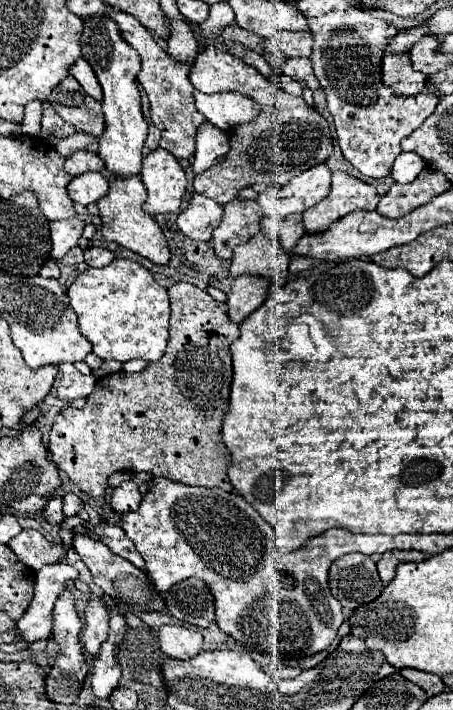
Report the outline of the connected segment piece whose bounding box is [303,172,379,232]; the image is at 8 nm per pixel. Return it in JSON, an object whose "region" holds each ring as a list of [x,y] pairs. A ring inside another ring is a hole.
{"region":[[[335,172],[329,196],[303,212],[305,232],[323,232],[353,210],[375,210],[377,202],[379,194],[375,186],[365,184],[347,172]]]}

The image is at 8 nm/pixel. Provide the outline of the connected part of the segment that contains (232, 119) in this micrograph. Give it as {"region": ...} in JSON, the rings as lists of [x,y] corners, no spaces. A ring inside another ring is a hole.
{"region":[[[195,90],[197,110],[223,132],[231,132],[241,124],[249,124],[259,116],[259,104],[239,92],[203,94]]]}

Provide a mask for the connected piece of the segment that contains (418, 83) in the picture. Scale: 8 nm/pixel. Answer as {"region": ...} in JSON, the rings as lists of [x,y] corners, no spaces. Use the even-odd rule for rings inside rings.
{"region":[[[409,52],[401,56],[385,56],[381,80],[395,96],[417,96],[425,88],[425,76],[415,72],[409,62]]]}

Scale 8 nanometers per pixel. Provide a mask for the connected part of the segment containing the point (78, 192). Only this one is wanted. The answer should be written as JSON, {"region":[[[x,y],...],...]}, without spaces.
{"region":[[[85,172],[85,174],[79,174],[67,186],[69,198],[73,202],[81,204],[81,206],[95,204],[99,198],[103,198],[107,194],[107,190],[109,190],[107,178],[101,172]]]}

